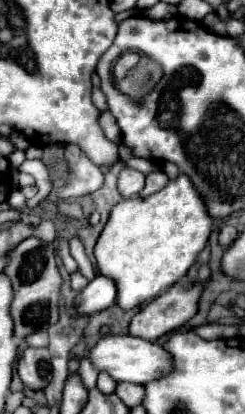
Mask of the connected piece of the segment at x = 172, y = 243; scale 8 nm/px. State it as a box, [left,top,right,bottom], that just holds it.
[94,175,212,309]

